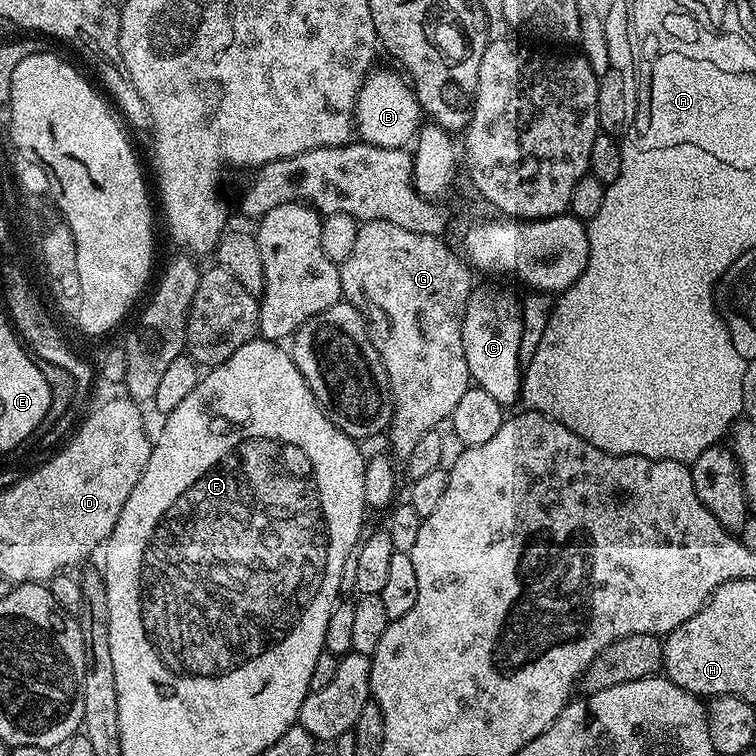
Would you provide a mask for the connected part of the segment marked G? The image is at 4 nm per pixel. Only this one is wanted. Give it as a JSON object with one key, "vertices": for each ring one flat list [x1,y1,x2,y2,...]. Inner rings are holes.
{"vertices":[[366,220,358,227,358,238,354,238,354,250,350,250,350,258,346,258,339,264,343,299,354,305,364,315,368,337,374,350,379,354,382,366,388,375,388,389,392,391,392,423,389,424,386,435,391,455,400,462,403,462,414,451,414,442,418,442,418,438,422,438,422,434,439,429,441,427,439,424,443,420,445,423,451,417,454,406,458,406,462,394,466,394,466,390,470,387,466,354,462,350,462,318,466,314,466,302,474,287,474,279,472,280,474,272,459,255,457,256,448,249,447,242,440,236,422,234,414,230,402,230,402,226,394,226,394,222,386,222,385,220]]}

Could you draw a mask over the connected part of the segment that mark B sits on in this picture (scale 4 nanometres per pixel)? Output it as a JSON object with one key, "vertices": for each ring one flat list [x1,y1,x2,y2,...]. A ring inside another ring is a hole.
{"vertices":[[380,66,373,67,358,90,354,132,363,143,383,148,403,148,413,143,422,127,420,104,416,101,412,85,399,71,396,72]]}

